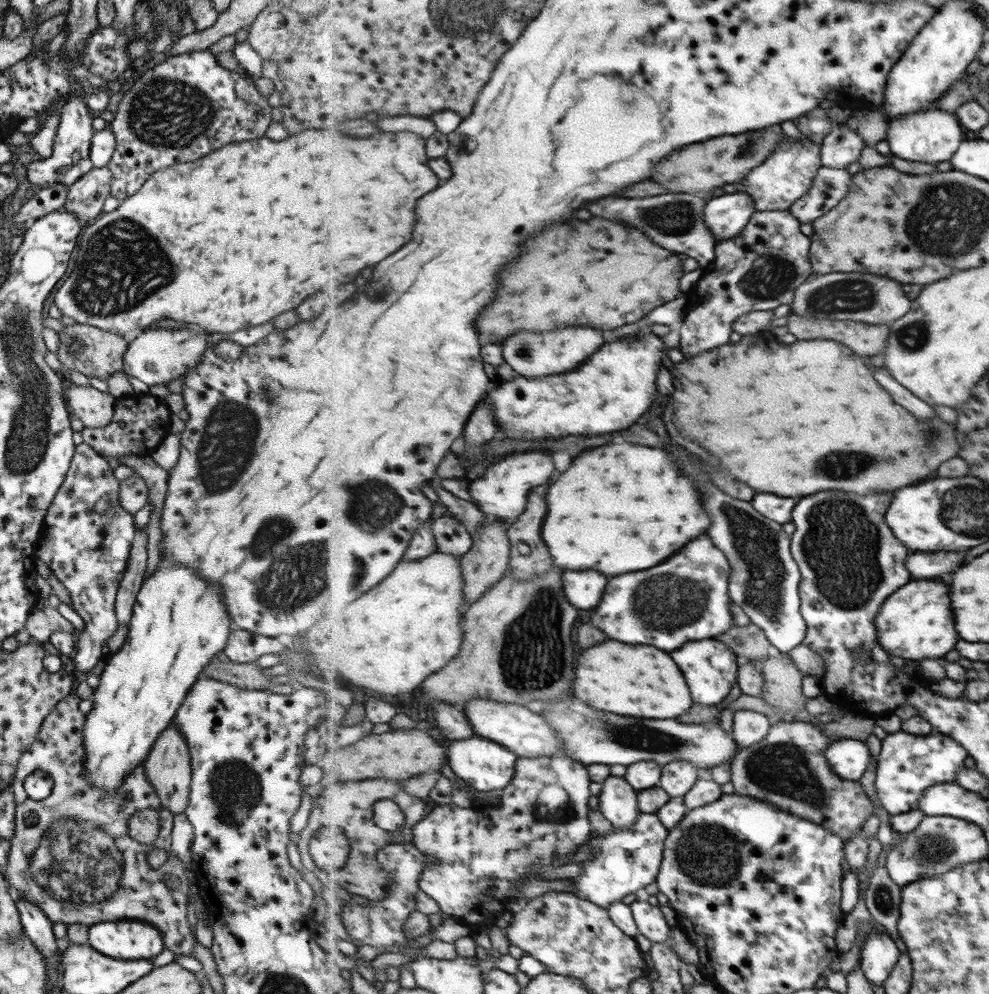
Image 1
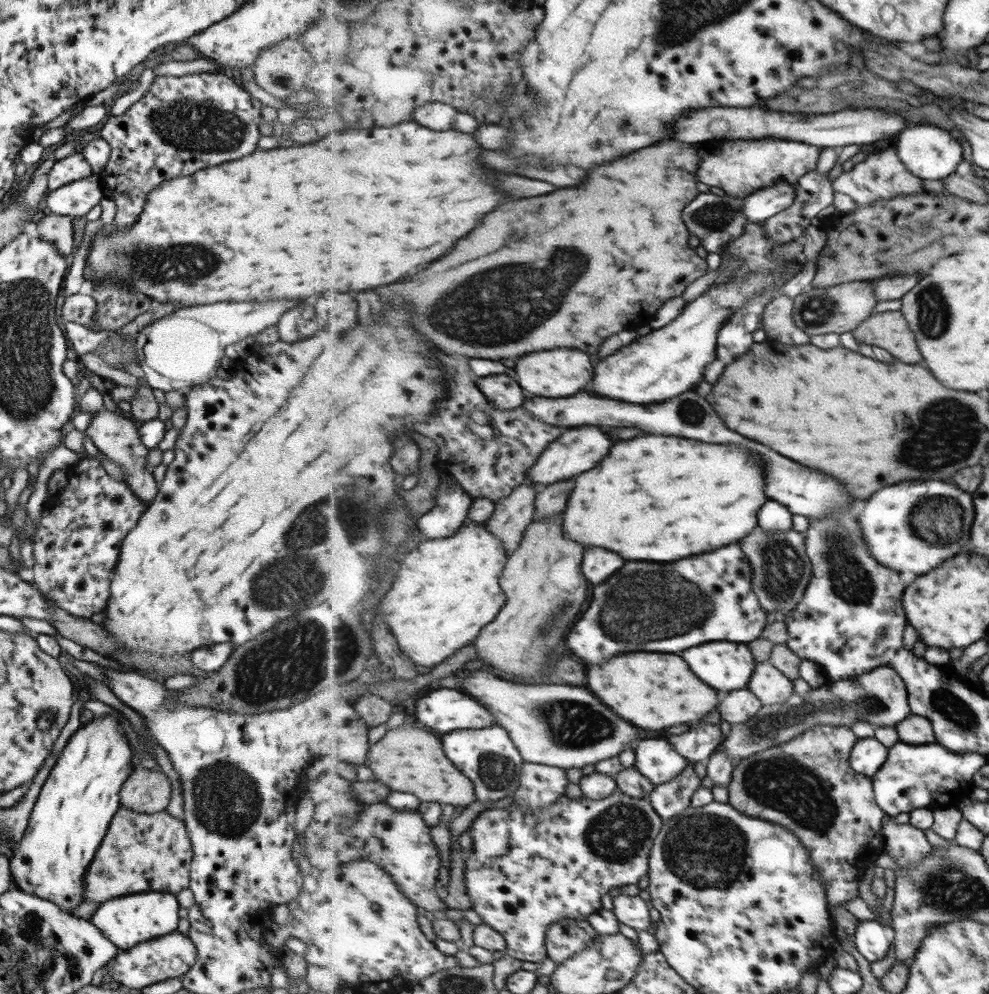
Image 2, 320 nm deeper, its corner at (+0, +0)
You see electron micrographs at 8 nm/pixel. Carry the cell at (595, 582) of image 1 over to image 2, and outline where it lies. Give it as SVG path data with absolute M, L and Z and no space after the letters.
M589 548L585 564L583 564L583 572L587 574L589 582L601 584L607 576L617 572L623 564L625 564L625 560L621 556L617 556L617 554L613 554L611 550Z

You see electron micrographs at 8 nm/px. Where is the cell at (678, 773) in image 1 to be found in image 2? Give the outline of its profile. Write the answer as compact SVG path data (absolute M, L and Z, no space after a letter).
M697 722L693 724L691 732L685 732L681 736L671 736L671 742L675 750L690 764L697 762L709 762L711 756L721 748L727 734L727 723Z

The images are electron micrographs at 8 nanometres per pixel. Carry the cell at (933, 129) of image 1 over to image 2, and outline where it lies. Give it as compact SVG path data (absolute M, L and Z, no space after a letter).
M913 126L913 128L905 128L897 139L893 141L897 146L897 152L903 161L903 164L915 175L925 180L941 180L946 179L954 174L957 166L961 165L968 156L968 149L960 141L957 142L955 134L952 135L949 131L937 126Z

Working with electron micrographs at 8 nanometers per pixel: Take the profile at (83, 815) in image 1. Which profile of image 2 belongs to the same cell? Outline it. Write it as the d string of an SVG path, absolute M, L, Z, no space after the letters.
M119 808L83 875L82 902L92 900L98 906L110 898L147 891L163 891L174 895L175 892L188 888L191 857L190 840L178 818L172 817L166 811L144 814Z

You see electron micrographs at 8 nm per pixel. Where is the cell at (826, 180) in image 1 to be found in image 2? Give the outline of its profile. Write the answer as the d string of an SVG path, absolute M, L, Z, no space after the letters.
M886 148L855 164L849 172L841 173L834 180L834 206L839 212L854 212L875 204L878 200L889 200L900 194L919 194L926 192L924 178L915 176L895 152L895 148Z

